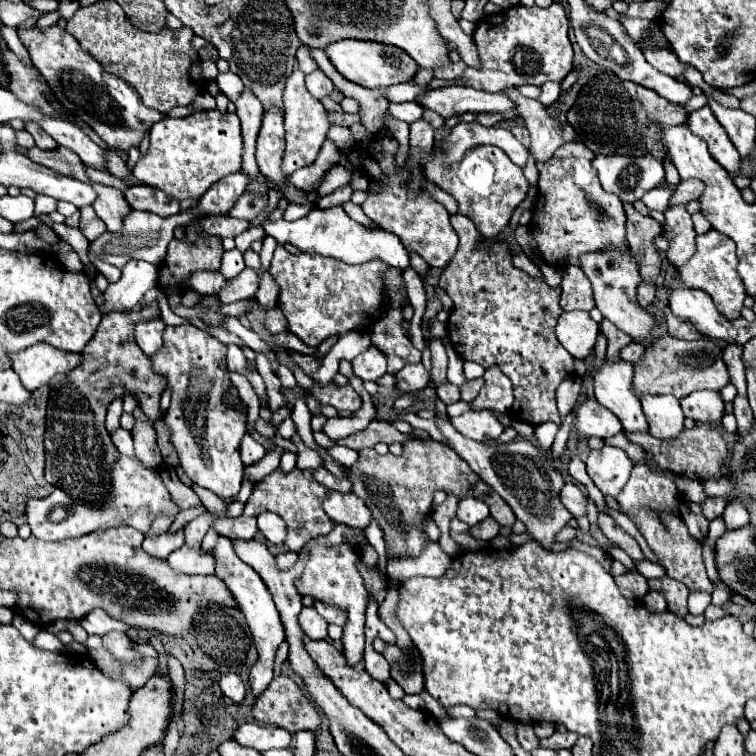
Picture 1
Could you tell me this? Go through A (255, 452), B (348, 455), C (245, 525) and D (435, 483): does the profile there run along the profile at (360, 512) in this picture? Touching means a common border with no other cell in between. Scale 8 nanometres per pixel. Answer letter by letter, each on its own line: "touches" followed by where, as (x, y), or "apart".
A: apart
B: apart
C: apart
D: touches (364, 502)

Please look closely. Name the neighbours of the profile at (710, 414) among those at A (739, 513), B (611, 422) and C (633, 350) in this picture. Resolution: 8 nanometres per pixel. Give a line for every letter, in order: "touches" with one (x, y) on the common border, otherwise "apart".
A: apart
B: apart
C: apart

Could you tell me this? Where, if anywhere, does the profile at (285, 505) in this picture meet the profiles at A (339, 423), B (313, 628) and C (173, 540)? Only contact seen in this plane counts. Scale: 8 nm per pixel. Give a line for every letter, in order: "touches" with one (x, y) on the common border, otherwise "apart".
A: apart
B: apart
C: apart

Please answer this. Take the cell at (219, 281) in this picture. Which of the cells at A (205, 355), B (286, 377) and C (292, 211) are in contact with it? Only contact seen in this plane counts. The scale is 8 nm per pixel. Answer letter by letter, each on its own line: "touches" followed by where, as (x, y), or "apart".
A: apart
B: apart
C: apart

